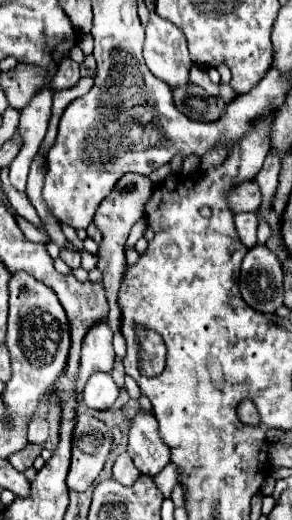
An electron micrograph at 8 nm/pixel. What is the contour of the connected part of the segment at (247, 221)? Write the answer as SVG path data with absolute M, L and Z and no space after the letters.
M236 214L236 230L246 248L256 246L256 230L258 230L258 216L256 214Z

